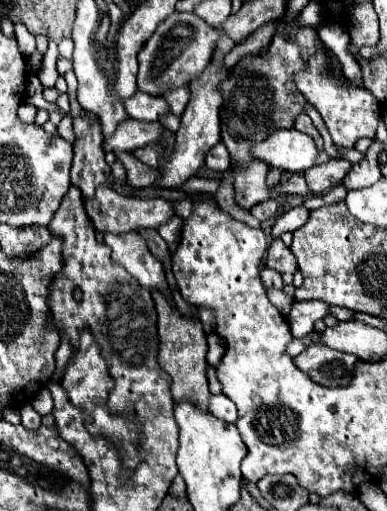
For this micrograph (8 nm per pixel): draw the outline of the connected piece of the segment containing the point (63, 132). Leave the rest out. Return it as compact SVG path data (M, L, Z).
M63 115L61 123L59 123L59 127L57 127L57 133L59 133L65 141L75 143L75 133L73 133L73 125L71 125L71 117L69 117L69 115Z

